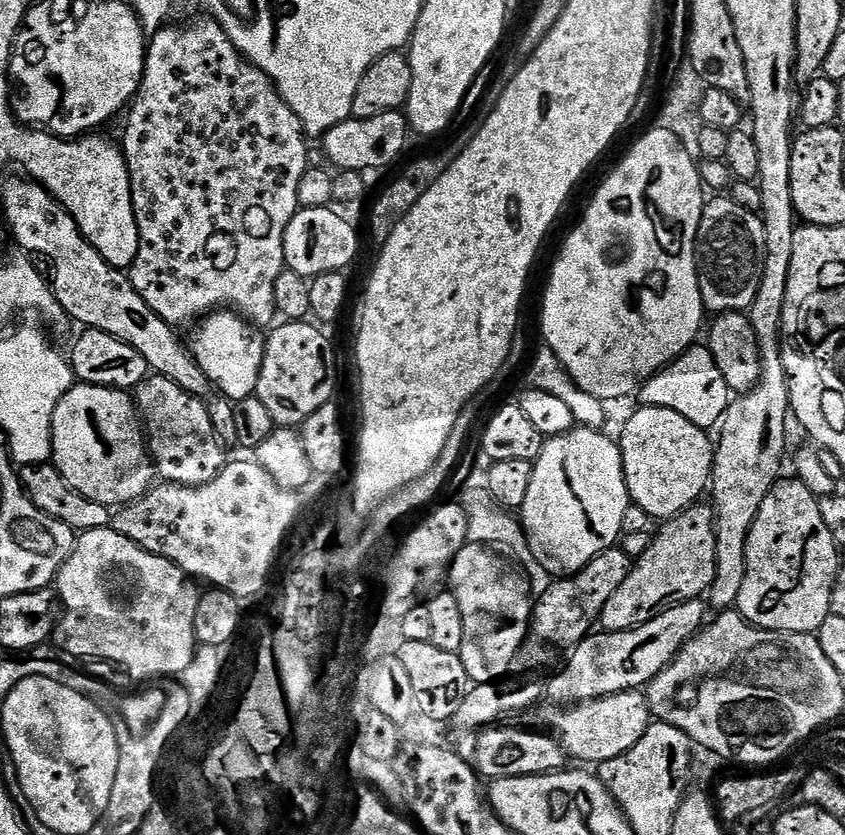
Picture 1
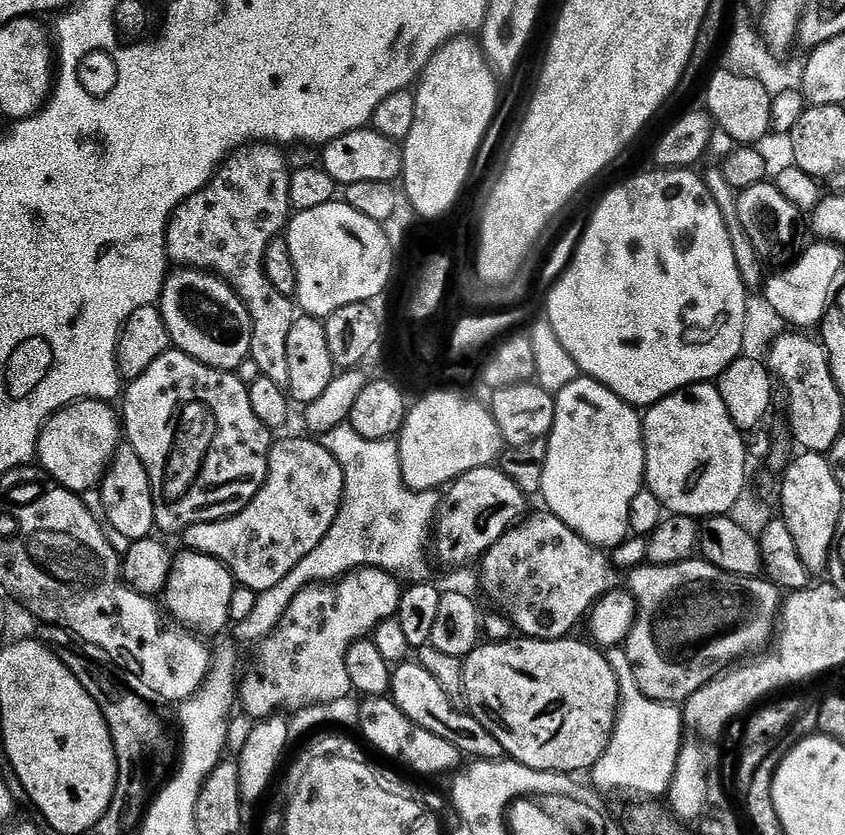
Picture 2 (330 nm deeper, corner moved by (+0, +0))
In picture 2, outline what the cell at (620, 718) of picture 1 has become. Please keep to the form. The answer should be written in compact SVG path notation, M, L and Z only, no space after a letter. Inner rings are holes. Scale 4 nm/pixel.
M509 638L495 642L484 642L476 647L469 656L463 657L466 711L474 718L478 718L478 722L482 722L482 726L486 726L486 730L490 730L490 734L494 734L494 738L498 738L498 742L511 759L530 766L532 770L542 770L546 774L552 774L552 772L587 773L598 762L598 758L602 758L602 754L612 737L612 727L616 724L616 709L620 702L620 687L607 655L591 643L585 642L583 644L580 640L572 639L529 640L527 638Z

